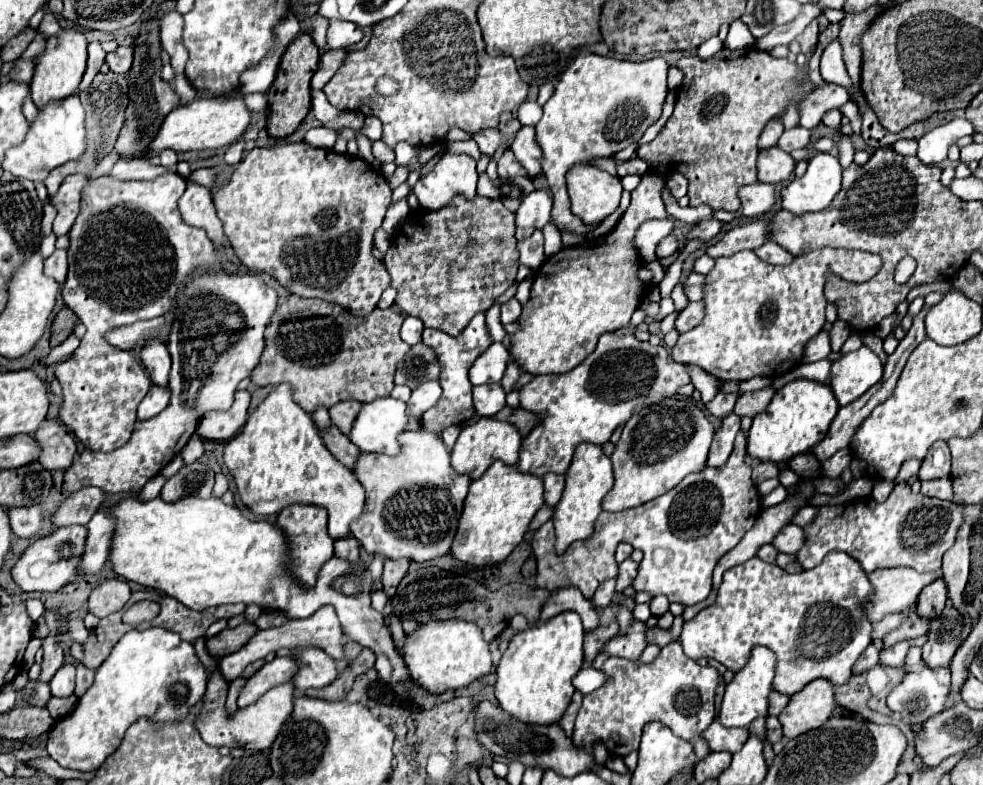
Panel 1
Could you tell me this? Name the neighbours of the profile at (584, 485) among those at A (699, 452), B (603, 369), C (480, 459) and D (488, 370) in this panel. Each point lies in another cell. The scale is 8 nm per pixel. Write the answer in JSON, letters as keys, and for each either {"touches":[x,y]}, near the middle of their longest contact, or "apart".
{"A":{"touches":[613,483]},"B":{"touches":[575,449]},"C":"apart","D":"apart"}

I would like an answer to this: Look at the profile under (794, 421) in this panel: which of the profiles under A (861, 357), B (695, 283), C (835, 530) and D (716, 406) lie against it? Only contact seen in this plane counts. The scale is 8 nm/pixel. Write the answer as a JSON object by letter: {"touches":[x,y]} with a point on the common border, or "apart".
{"A":{"touches":[834,396]},"B":"apart","C":"apart","D":"apart"}

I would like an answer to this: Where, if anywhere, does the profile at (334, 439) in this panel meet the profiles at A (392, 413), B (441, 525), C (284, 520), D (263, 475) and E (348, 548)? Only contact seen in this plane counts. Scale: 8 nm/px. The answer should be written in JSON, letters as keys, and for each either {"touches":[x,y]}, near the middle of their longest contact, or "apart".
{"A":{"touches":[354,444]},"B":{"touches":[356,462]},"C":"apart","D":{"touches":[332,454]},"E":"apart"}

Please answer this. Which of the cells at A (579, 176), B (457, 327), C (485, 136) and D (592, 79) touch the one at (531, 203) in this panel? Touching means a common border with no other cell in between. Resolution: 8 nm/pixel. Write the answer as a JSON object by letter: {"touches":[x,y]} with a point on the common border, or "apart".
{"A":"apart","B":{"touches":[514,221]},"C":"apart","D":{"touches":[552,203]}}

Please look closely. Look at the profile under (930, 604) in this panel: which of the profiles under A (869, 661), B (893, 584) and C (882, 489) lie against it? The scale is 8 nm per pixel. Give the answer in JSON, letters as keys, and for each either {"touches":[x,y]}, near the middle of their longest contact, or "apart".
{"A":"apart","B":{"touches":[923,589]},"C":"apart"}

